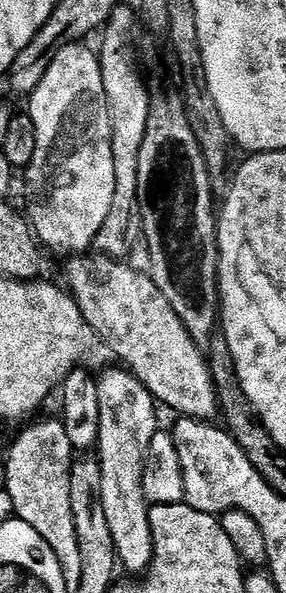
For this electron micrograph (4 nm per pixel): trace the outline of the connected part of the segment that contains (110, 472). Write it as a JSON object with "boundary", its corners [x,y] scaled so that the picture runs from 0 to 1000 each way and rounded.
{"boundary":[[[420,617],[367,619],[332,642],[343,671],[350,806],[343,831],[385,894],[402,941],[462,965],[497,968],[531,948],[531,897],[521,894],[521,848],[503,840],[503,777],[524,745],[545,737],[549,676],[479,634]]]}

